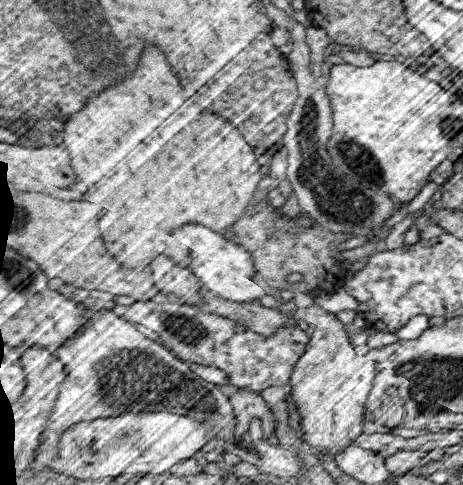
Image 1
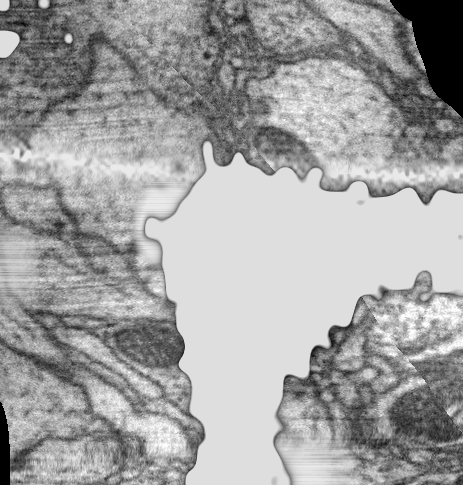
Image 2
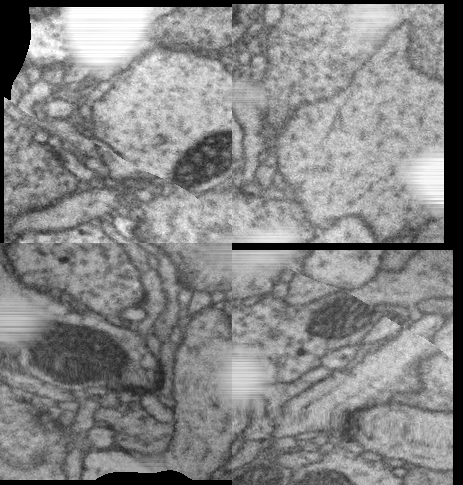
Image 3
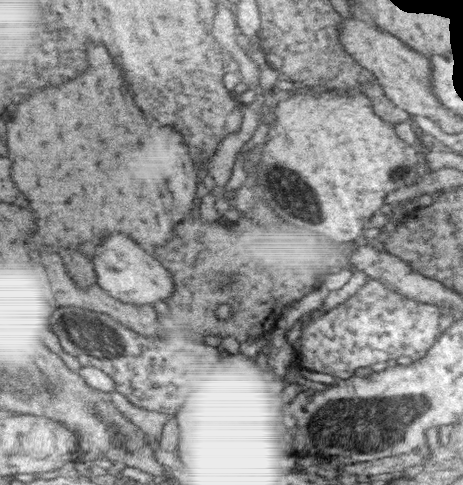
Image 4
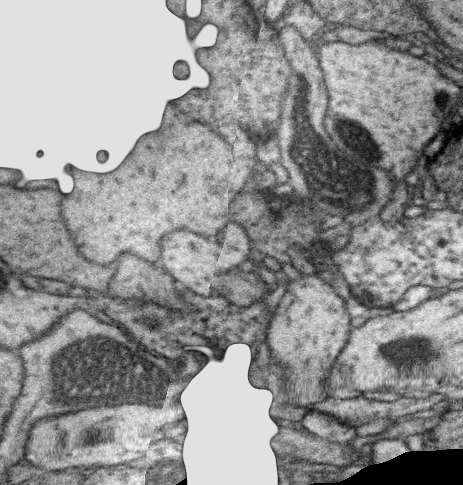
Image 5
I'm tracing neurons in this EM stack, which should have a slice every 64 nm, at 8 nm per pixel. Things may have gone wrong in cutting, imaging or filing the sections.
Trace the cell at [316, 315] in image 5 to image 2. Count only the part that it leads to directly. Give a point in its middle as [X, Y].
[283, 441]

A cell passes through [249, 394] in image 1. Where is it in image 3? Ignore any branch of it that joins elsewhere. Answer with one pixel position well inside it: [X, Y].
[275, 395]

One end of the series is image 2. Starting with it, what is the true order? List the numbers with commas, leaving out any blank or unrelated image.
2, 3, 4, 1, 5

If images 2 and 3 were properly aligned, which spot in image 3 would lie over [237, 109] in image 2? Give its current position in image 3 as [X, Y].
[244, 107]

